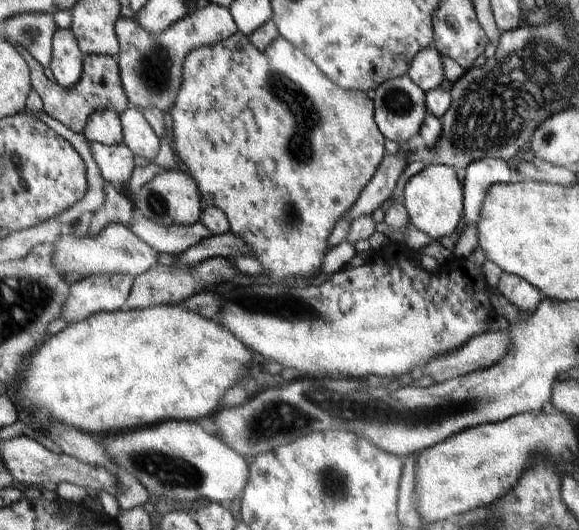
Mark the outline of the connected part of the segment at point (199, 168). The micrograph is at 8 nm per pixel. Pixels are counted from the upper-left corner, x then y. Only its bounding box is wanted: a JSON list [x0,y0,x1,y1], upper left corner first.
[169,32,386,287]

